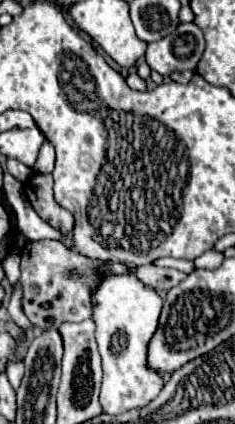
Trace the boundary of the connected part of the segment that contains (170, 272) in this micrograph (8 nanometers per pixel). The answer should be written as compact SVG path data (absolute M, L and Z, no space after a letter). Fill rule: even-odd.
M153 263L137 267L135 273L137 273L137 277L139 277L145 285L153 287L155 291L169 291L169 289L173 289L175 285L179 285L179 283L187 277L185 273L181 273L181 271L177 271L177 269L157 267L157 265L153 265Z

